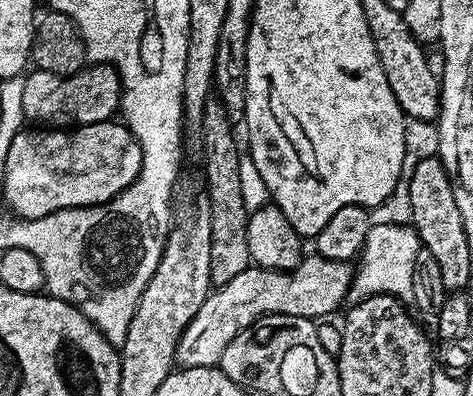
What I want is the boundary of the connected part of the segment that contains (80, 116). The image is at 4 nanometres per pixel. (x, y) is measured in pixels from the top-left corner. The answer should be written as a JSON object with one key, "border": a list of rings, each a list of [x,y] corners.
{"border":[[[106,64],[85,66],[73,76],[32,70],[23,79],[25,85],[22,107],[26,121],[37,120],[40,123],[37,125],[47,126],[52,130],[79,128],[82,124],[113,119],[120,107],[120,75]]]}

